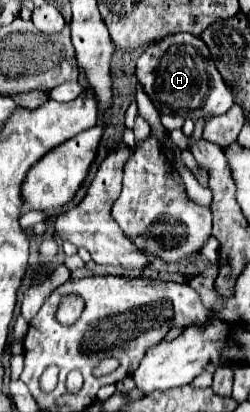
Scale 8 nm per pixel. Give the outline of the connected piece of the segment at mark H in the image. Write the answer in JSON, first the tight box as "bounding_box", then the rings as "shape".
{"bounding_box":[136,33,234,121],"shape":[[[174,33],[148,47],[138,59],[136,77],[160,115],[180,115],[182,119],[198,121],[222,115],[234,103],[234,93],[216,71],[206,43],[190,33]]]}

